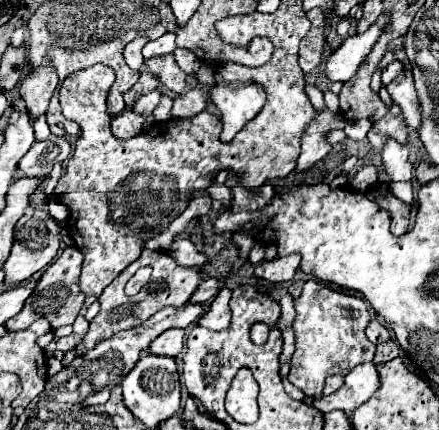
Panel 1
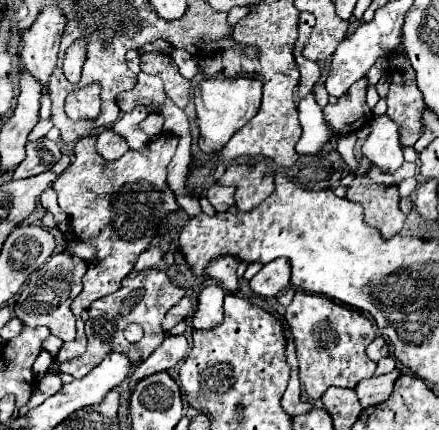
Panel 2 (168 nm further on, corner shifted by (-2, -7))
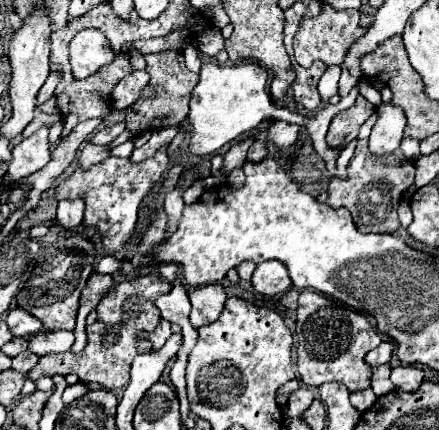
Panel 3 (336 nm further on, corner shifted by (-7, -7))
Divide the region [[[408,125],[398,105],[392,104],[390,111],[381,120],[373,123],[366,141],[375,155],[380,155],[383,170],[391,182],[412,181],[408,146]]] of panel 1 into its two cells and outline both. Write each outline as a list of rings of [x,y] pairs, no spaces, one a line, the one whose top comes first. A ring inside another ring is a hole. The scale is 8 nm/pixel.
[[[392,104],[390,111],[382,117],[381,120],[373,123],[366,141],[369,144],[369,149],[373,150],[375,155],[380,155],[388,141],[396,141],[396,143],[405,145],[408,140],[409,128],[405,124],[405,118],[398,105]]]
[[[388,141],[381,153],[382,167],[391,178],[391,182],[412,181],[409,154],[412,149],[408,144],[401,145],[396,141]]]

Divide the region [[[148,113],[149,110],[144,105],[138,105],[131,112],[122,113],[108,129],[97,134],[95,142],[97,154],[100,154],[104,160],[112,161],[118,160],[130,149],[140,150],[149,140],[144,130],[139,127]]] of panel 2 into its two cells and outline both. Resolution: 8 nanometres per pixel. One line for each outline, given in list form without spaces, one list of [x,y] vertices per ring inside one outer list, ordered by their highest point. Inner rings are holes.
[[[138,105],[131,112],[122,113],[119,119],[113,122],[108,129],[113,134],[123,138],[131,150],[140,150],[149,140],[144,130],[139,127],[140,122],[147,118],[148,113],[147,106]]]
[[[109,129],[99,132],[96,136],[95,151],[104,160],[118,160],[120,156],[123,156],[129,150],[127,142],[120,136],[113,134]]]

